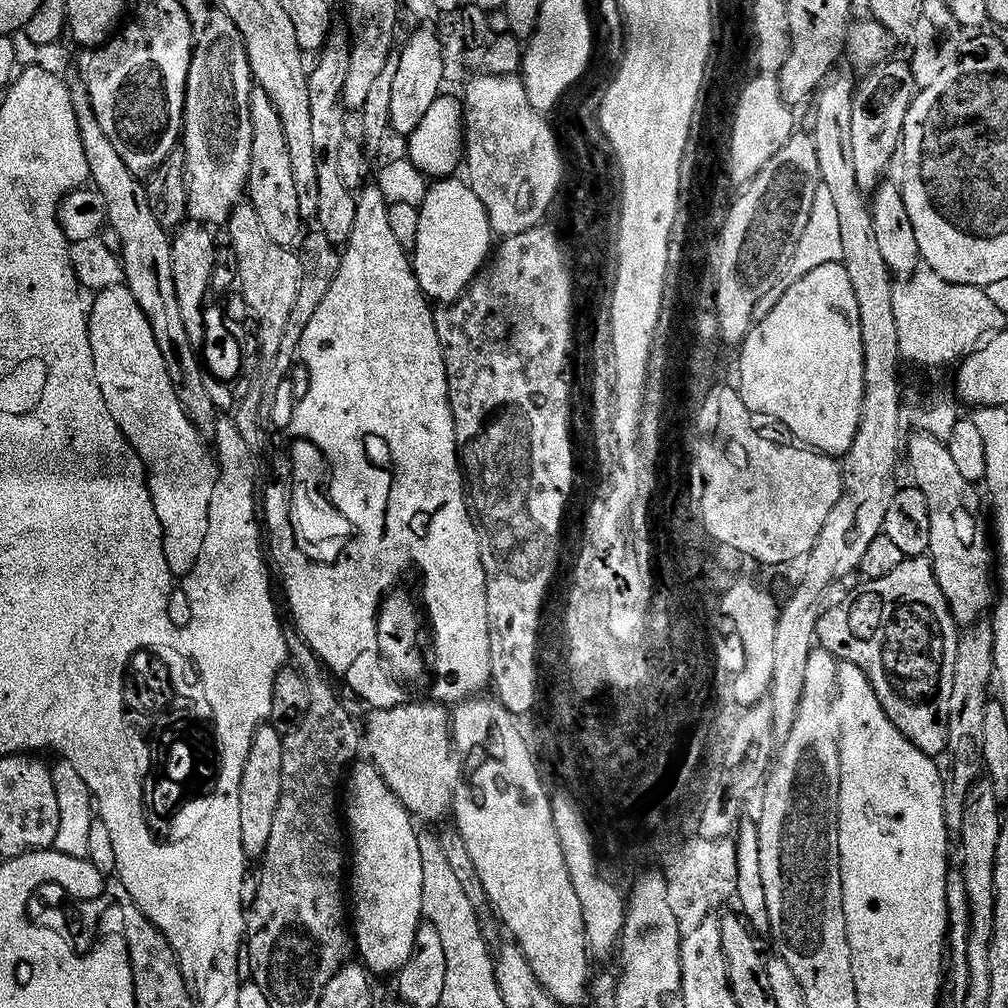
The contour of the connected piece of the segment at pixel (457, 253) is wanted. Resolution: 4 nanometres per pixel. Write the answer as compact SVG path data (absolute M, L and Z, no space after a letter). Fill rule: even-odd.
M460 178L437 179L429 187L419 210L418 242L410 256L412 269L429 301L447 306L472 287L472 281L493 255L494 233L490 218L478 194Z

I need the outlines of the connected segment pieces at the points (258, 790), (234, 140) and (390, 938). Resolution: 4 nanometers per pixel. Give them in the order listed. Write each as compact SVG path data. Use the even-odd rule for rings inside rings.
M261 726L250 746L250 758L246 762L238 801L242 806L242 846L248 858L260 858L268 850L270 829L274 826L274 814L278 814L278 802L282 794L282 750L284 736L271 726Z
M212 10L194 48L188 98L184 101L182 149L188 179L188 216L193 221L227 225L234 209L245 199L254 150L253 91L252 63L238 26L225 12Z
M371 762L359 764L351 769L346 780L349 792L349 796L346 796L346 832L350 837L350 916L354 921L354 948L369 973L377 977L388 976L391 972L392 975L399 973L406 966L406 962L410 962L410 954L414 950L414 938L424 915L422 878L426 875L426 854L418 850L418 828L417 825L412 825L412 813L396 797L394 790L390 790L382 774Z

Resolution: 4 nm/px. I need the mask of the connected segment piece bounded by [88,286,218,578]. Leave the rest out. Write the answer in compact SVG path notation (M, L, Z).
M127 286L108 288L95 298L90 304L88 333L98 386L102 386L102 398L106 398L114 422L118 422L122 434L148 469L154 510L158 510L158 522L162 522L164 531L166 562L173 577L186 578L206 543L218 465L209 445L204 445L205 437L190 422L182 402L178 402L178 394L174 394L162 350L158 350L154 330L150 330L138 298Z

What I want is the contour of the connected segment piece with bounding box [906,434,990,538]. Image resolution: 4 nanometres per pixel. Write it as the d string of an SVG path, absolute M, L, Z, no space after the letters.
M916 434L906 444L908 464L912 467L915 487L926 494L930 506L930 530L933 537L940 536L984 536L990 528L984 525L984 516L980 513L980 496L977 485L971 484L958 471L956 463L950 459L947 443L936 440L927 434Z

